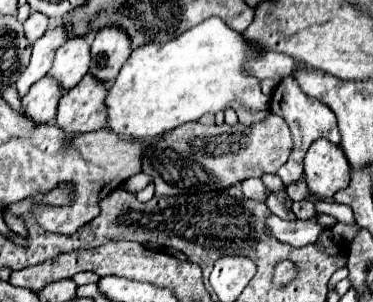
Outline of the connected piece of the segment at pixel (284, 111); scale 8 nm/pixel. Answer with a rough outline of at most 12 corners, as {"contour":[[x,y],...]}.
{"contour":[[296,75],[280,81],[270,111],[294,147],[278,169],[284,185],[300,179],[304,153],[318,137],[340,143],[336,117],[302,93]]}

